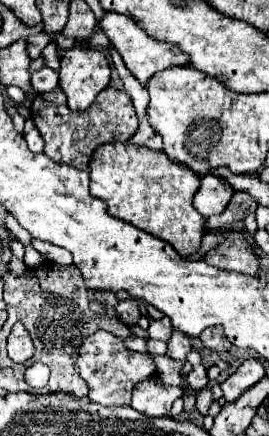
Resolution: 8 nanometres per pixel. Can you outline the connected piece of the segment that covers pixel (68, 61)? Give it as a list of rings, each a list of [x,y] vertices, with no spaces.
[[[75,45],[61,57],[59,87],[73,111],[87,109],[99,91],[109,85],[111,67],[107,57],[89,45]]]

